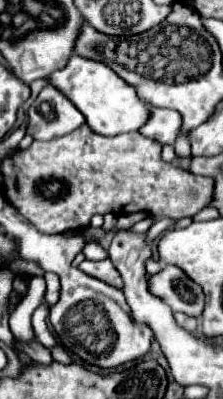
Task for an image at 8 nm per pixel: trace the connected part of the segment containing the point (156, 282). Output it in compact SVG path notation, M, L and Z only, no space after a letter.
M167 265L161 273L149 279L149 289L173 311L181 311L189 317L201 317L205 305L205 293L201 285L193 283L181 269Z

